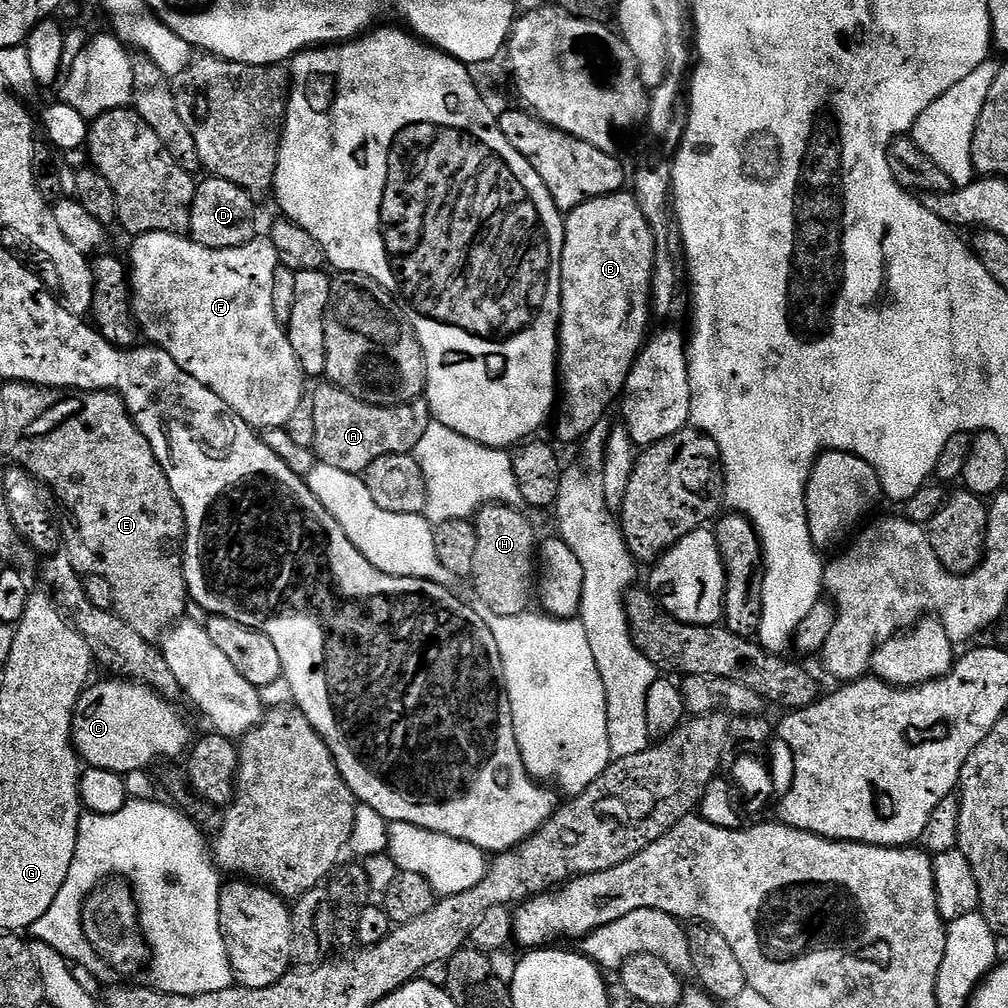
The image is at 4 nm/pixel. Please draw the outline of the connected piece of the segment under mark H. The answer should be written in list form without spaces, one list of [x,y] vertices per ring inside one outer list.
[[[488,504],[474,517],[478,534],[478,550],[474,554],[474,570],[470,583],[476,587],[476,600],[490,606],[499,616],[520,616],[529,611],[534,600],[534,589],[538,584],[538,539],[532,524],[523,516],[520,508],[510,508],[507,504]]]

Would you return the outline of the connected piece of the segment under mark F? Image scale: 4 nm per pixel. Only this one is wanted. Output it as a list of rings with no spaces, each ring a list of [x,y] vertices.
[[[144,232],[141,236],[135,237],[131,241],[132,249],[126,255],[126,267],[130,273],[130,293],[132,295],[132,316],[136,320],[136,327],[142,333],[149,345],[161,348],[186,374],[198,378],[202,386],[214,390],[222,402],[235,416],[241,416],[251,428],[257,430],[267,430],[270,428],[282,428],[291,425],[292,415],[300,408],[300,403],[305,403],[304,383],[306,377],[302,366],[298,366],[298,358],[294,358],[294,346],[290,346],[285,325],[276,321],[274,314],[274,274],[280,269],[280,259],[278,250],[274,250],[271,239],[257,238],[246,242],[237,248],[227,248],[226,250],[214,250],[213,248],[203,248],[201,244],[196,244],[184,234],[175,232]]]

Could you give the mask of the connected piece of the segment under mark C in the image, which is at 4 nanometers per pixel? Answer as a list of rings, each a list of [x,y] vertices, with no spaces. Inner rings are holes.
[[[123,678],[104,680],[101,684],[95,684],[84,689],[76,703],[76,714],[72,719],[73,743],[81,761],[87,767],[123,774],[134,770],[151,769],[150,766],[155,760],[172,760],[175,756],[183,757],[189,751],[194,740],[192,728],[174,708],[176,706],[164,696],[160,696],[142,683]]]

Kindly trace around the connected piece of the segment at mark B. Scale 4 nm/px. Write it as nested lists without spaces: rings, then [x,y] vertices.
[[[621,190],[612,196],[594,198],[572,212],[567,213],[564,222],[564,245],[562,246],[562,306],[560,307],[560,350],[558,353],[558,372],[562,377],[562,399],[558,404],[556,420],[556,436],[566,443],[572,444],[583,441],[600,420],[609,415],[608,407],[615,405],[621,399],[624,383],[636,361],[636,355],[646,343],[649,335],[648,320],[650,321],[649,296],[651,294],[651,272],[655,262],[655,238],[646,222],[635,195],[631,191]]]

